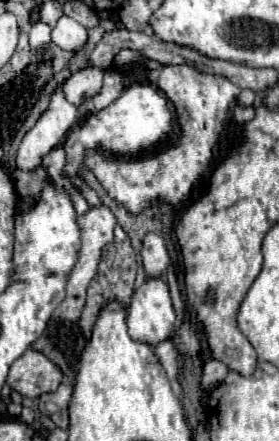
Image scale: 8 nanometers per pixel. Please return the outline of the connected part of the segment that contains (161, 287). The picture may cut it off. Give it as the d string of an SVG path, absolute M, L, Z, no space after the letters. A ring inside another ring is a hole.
M148 279L132 297L128 307L128 333L138 343L156 347L174 329L174 307L170 289L162 279Z

